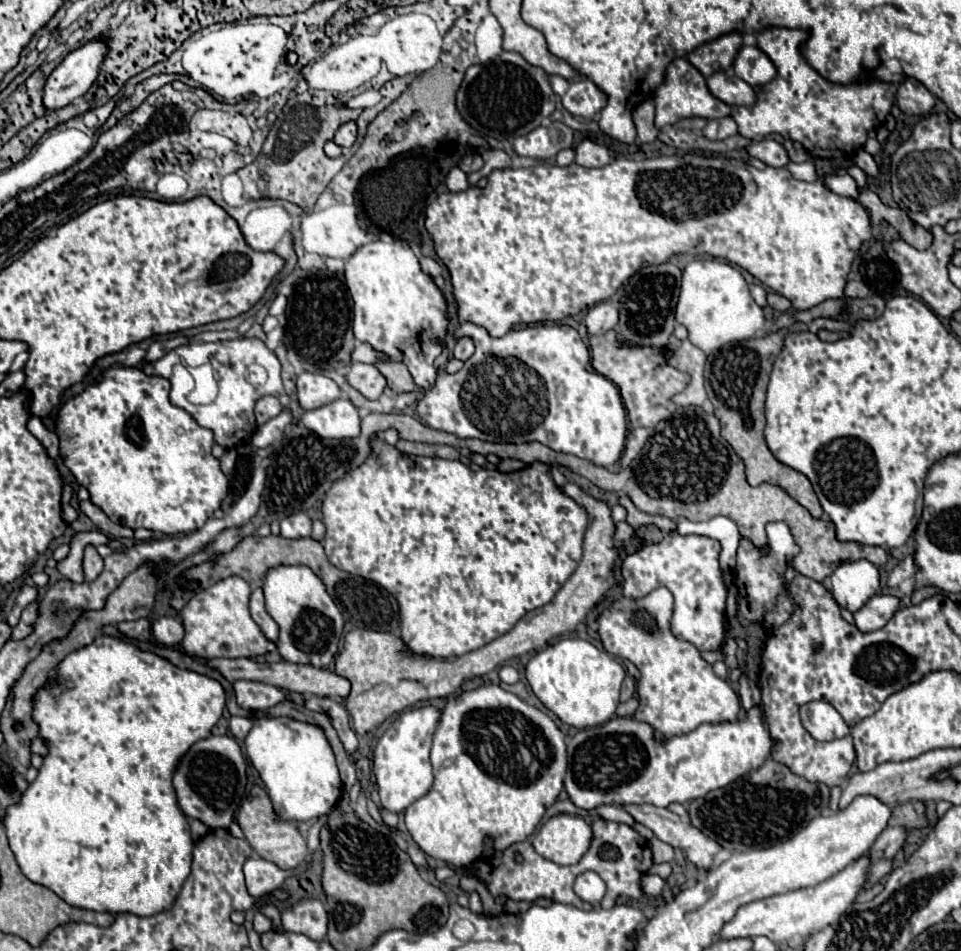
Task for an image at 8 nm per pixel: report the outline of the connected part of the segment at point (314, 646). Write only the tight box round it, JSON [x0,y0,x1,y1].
[262,565,344,667]

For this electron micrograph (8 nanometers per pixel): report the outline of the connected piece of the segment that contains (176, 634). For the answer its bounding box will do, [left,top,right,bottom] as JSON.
[152,617,184,645]

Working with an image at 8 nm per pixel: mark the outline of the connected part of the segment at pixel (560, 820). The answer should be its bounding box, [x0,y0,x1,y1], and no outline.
[532,815,592,865]

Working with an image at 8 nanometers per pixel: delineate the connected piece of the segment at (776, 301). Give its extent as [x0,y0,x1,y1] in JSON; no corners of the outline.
[768,293,790,313]

